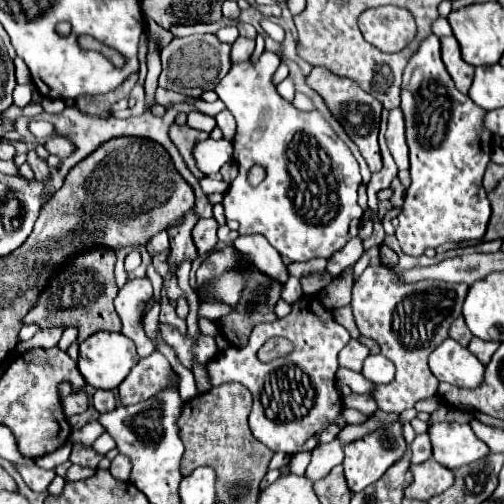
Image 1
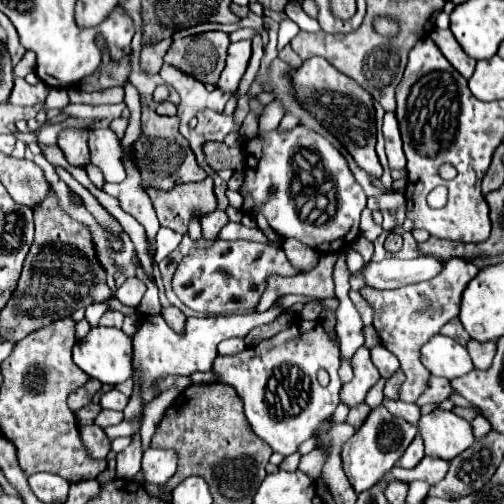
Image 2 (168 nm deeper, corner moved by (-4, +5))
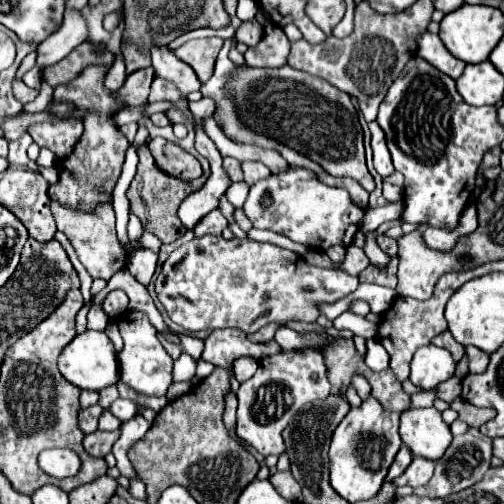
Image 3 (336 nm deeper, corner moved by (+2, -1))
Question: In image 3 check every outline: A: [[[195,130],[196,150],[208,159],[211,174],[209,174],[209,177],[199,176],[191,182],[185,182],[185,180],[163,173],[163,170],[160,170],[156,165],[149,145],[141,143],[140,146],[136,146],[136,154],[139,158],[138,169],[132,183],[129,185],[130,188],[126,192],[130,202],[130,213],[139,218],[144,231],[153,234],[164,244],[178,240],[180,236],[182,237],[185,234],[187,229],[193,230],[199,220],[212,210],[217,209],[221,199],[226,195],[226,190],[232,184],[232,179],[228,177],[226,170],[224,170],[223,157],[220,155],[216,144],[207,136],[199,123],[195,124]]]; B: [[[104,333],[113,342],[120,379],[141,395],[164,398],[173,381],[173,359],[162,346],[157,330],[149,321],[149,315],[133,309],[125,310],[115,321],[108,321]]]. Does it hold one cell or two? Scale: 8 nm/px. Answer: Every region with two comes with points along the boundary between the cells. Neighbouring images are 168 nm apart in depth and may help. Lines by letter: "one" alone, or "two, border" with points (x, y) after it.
A: two, border (207, 177), (200, 188), (192, 191), (178, 206), (177, 217), (186, 229)
B: two, border (115, 320), (122, 341), (119, 355)

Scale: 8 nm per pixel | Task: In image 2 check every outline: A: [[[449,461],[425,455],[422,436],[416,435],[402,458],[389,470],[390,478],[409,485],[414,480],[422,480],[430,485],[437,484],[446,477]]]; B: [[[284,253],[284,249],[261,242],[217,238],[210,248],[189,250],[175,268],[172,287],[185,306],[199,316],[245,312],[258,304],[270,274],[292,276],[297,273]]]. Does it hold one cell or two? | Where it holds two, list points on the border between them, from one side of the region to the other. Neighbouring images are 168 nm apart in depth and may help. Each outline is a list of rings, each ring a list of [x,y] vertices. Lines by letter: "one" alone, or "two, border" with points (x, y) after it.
A: two, border (425, 455), (411, 468), (404, 467), (397, 462)
B: one

